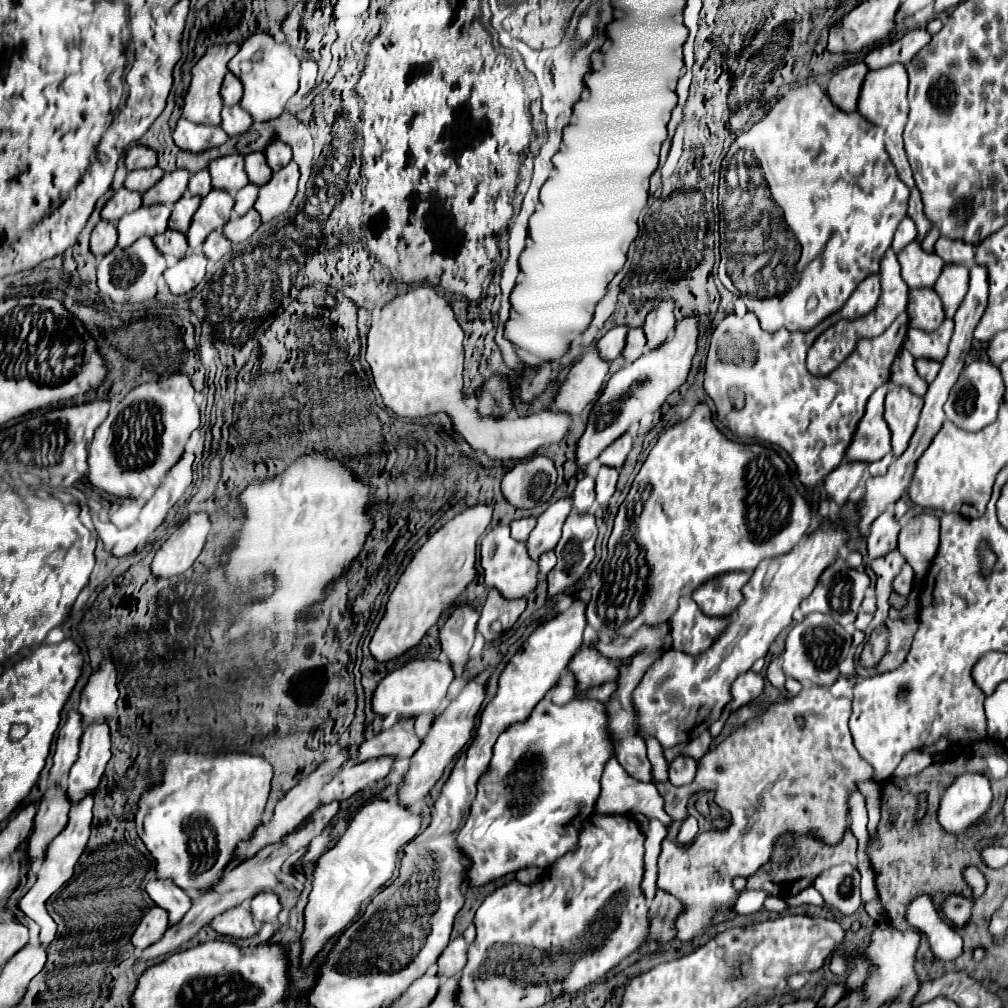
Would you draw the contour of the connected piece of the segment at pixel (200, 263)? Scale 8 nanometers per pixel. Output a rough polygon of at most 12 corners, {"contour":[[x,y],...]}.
{"contour":[[189,254],[165,270],[173,294],[205,278],[207,258]]}

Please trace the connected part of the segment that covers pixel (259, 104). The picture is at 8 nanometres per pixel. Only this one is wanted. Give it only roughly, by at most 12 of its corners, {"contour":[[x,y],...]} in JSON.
{"contour":[[251,34],[229,70],[243,82],[241,108],[265,122],[299,88],[287,44]]}

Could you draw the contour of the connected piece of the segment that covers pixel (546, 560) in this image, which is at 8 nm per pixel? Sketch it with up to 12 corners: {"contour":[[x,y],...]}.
{"contour":[[555,552],[539,558],[539,576],[545,578],[555,566]]}

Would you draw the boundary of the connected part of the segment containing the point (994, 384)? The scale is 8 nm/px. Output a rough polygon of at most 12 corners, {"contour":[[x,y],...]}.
{"contour":[[973,360],[949,400],[947,420],[977,432],[997,418],[999,366]]}

